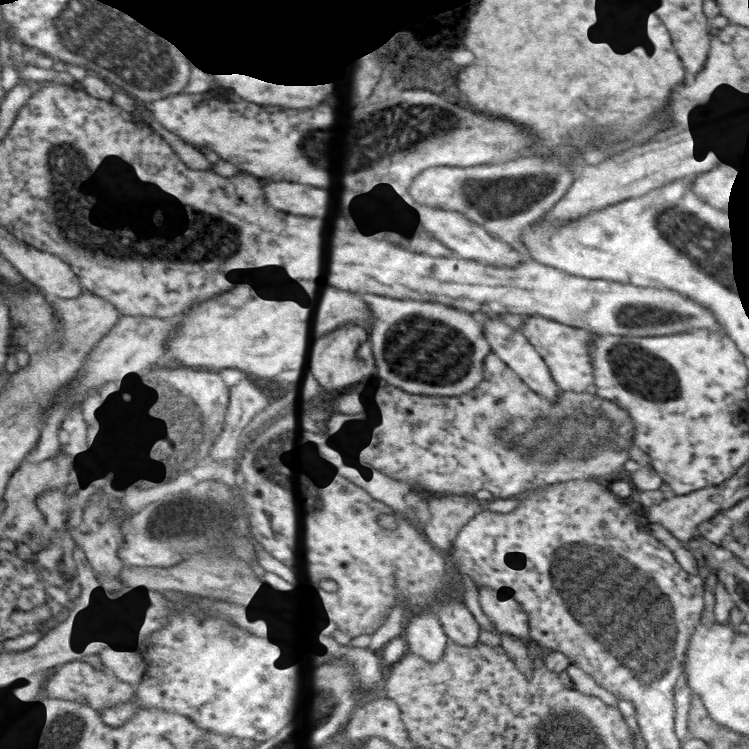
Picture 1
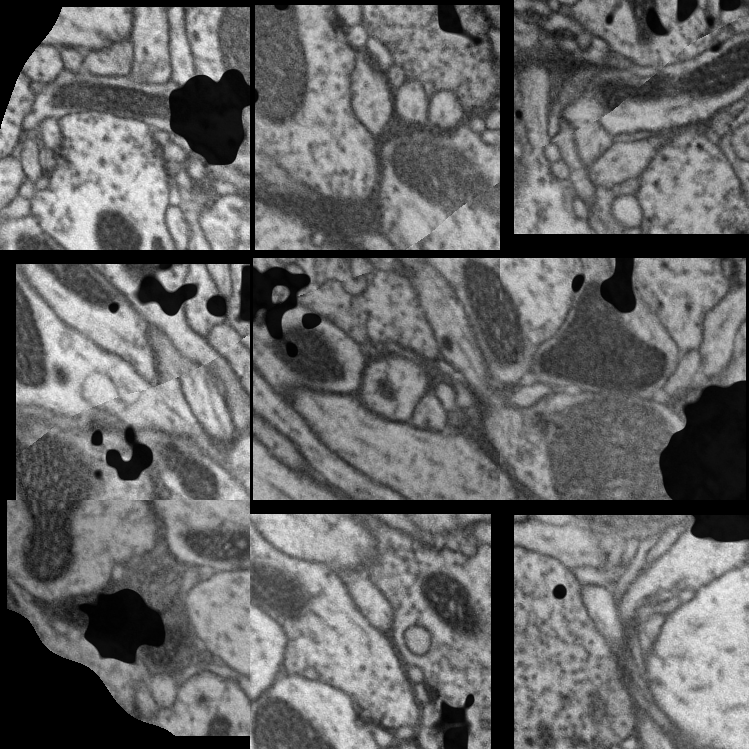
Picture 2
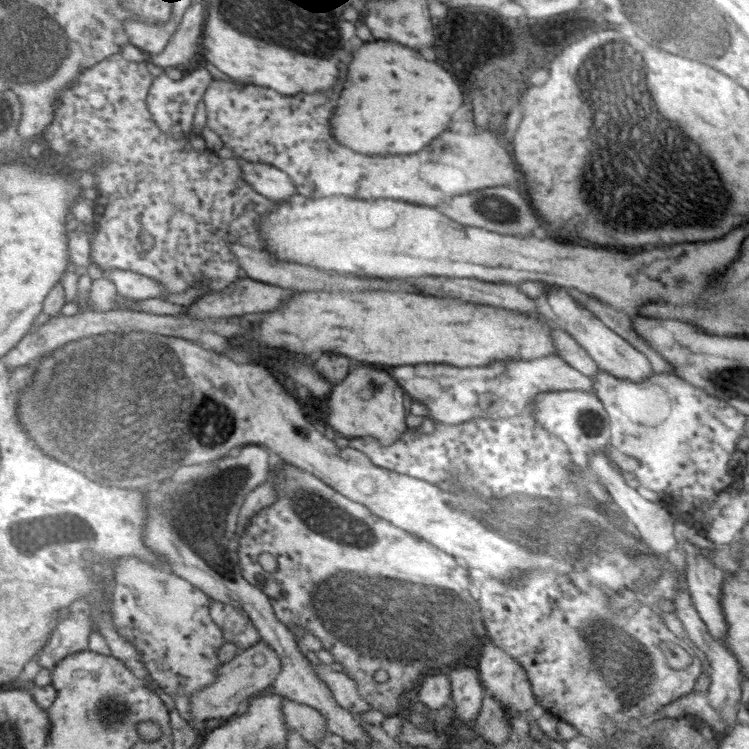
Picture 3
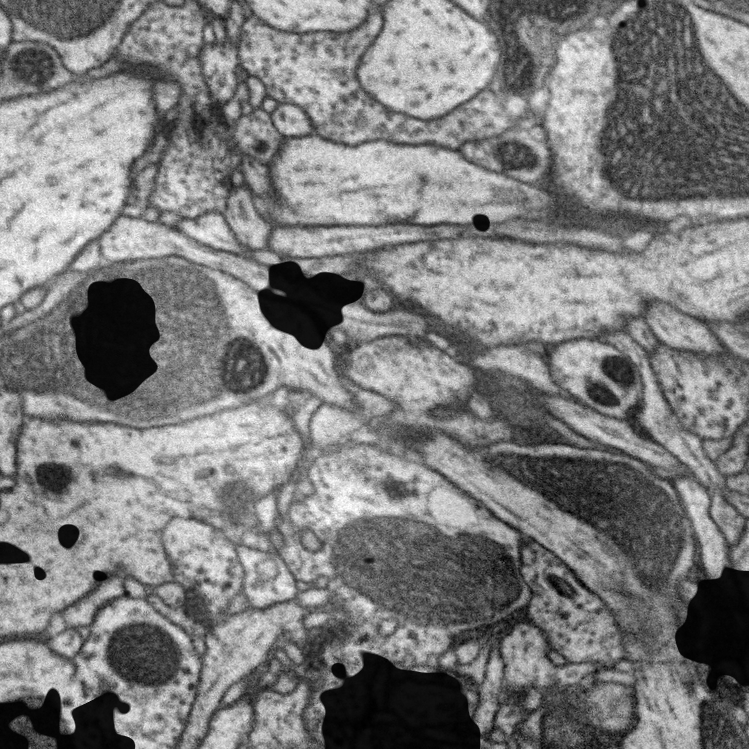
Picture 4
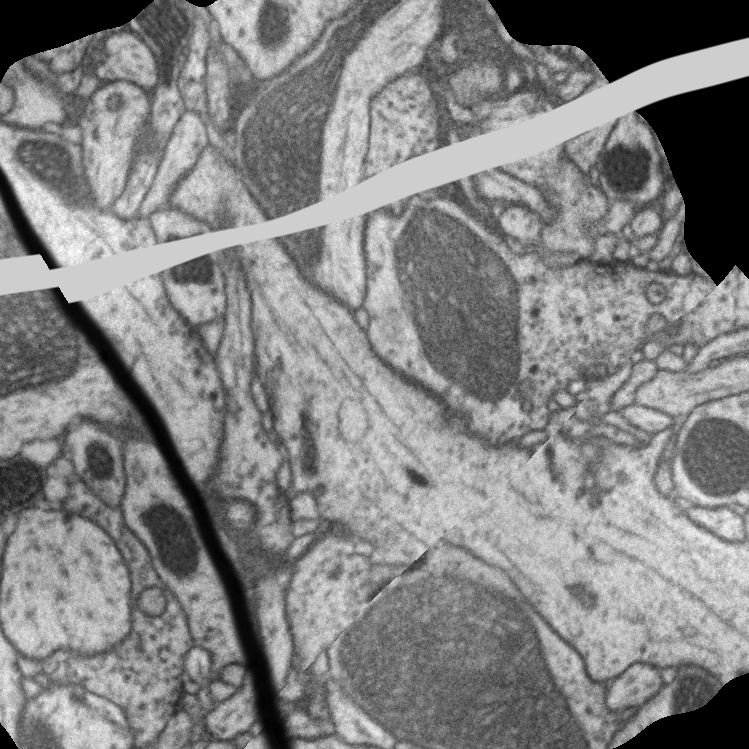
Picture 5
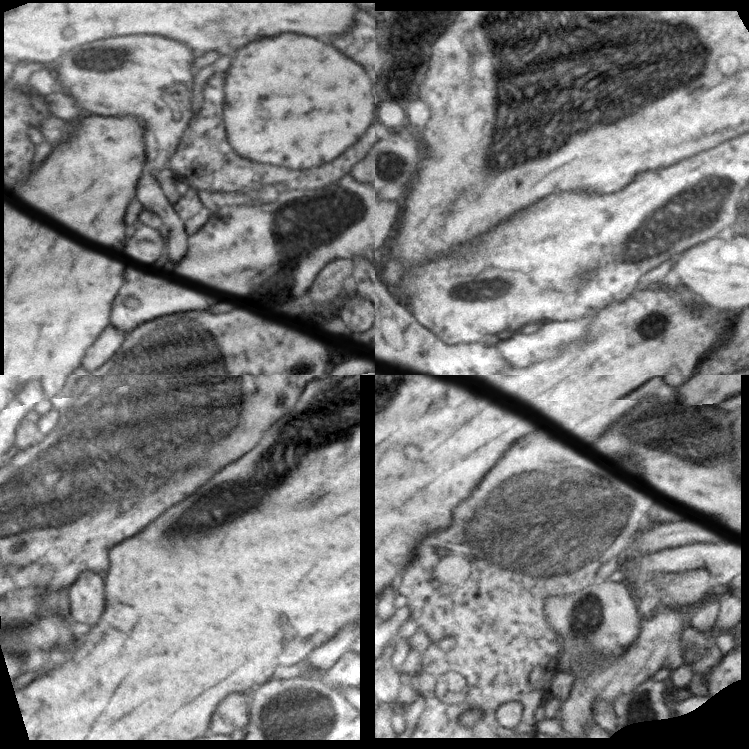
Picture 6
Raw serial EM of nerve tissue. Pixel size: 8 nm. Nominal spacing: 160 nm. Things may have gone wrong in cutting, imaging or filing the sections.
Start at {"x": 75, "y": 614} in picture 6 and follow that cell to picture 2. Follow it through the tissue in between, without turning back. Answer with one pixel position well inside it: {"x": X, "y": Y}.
{"x": 706, "y": 549}

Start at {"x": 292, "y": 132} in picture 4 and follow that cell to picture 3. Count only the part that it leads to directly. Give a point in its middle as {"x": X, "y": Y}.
{"x": 273, "y": 185}

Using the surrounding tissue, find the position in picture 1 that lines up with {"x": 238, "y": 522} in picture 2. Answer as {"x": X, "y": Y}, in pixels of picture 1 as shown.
{"x": 378, "y": 157}

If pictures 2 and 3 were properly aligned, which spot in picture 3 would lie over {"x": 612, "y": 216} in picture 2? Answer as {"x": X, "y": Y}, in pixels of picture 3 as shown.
{"x": 248, "y": 607}

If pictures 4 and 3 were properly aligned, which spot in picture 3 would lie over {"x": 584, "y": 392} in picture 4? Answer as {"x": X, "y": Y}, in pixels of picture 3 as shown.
{"x": 545, "y": 438}

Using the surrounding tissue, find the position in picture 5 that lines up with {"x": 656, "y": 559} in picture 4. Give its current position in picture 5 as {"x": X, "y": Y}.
{"x": 305, "y": 84}

